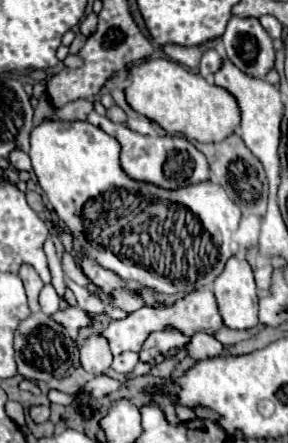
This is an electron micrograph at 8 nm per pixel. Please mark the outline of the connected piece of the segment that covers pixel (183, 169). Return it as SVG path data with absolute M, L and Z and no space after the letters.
M92 111L88 115L88 121L92 125L100 127L104 133L112 135L122 145L120 165L122 165L124 173L130 179L152 183L152 185L162 187L162 189L180 189L180 187L188 187L192 183L208 181L208 177L210 177L210 167L208 167L206 157L184 137L172 137L172 135L148 137L148 135L140 135L140 133L134 133L132 129L128 129L126 125L112 123L108 117L98 115L96 111Z

